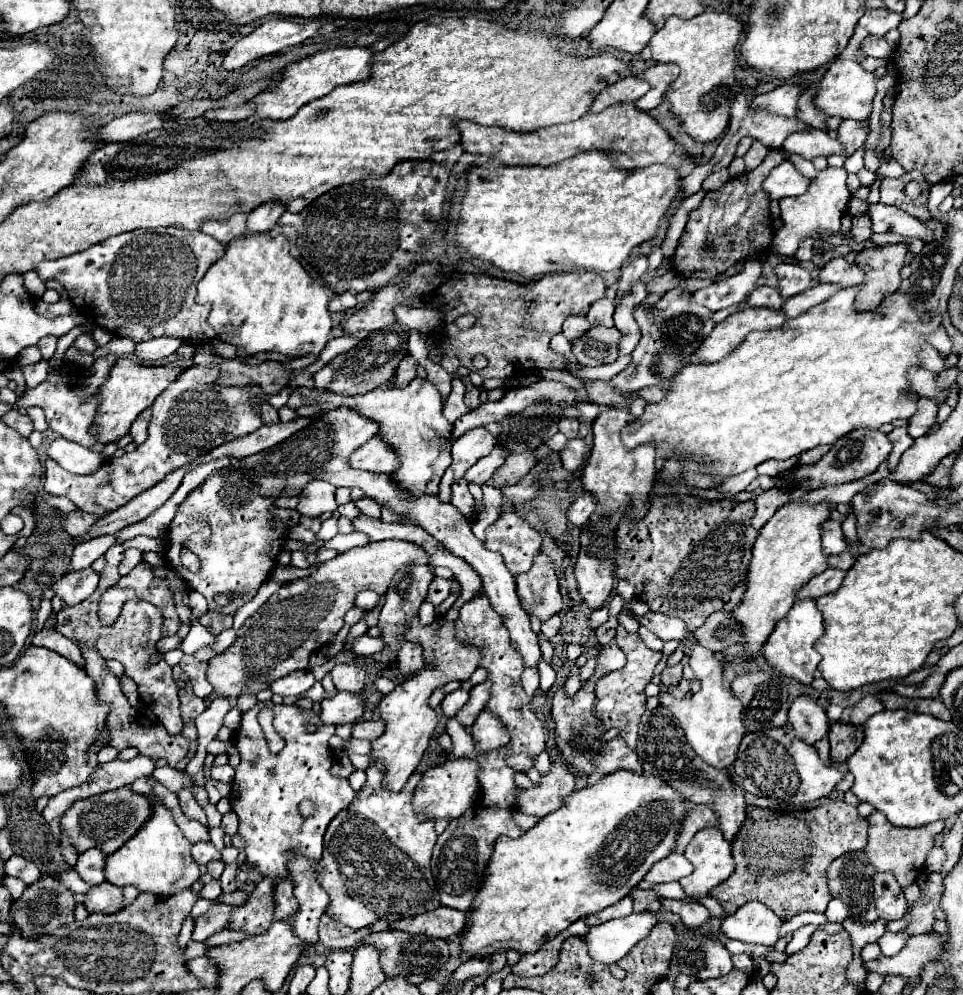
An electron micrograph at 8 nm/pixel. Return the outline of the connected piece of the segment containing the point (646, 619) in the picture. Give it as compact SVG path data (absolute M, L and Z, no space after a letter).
M648 612L646 616L638 618L638 622L648 626L648 630L654 632L662 640L684 642L684 640L692 640L692 636L694 636L688 630L688 626L684 626L684 622L680 618L668 618L668 616L662 616L658 612Z

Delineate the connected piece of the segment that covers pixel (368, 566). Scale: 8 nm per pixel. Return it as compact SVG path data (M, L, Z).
M382 540L342 552L320 564L316 574L286 584L282 590L284 596L288 596L290 586L290 598L270 596L238 630L236 642L210 660L208 682L212 684L214 694L238 698L244 694L244 688L248 688L248 694L256 694L268 688L272 680L308 668L310 654L324 648L324 644L342 628L344 614L354 606L356 592L376 590L378 594L386 594L396 570L408 564L428 564L428 554L412 542Z

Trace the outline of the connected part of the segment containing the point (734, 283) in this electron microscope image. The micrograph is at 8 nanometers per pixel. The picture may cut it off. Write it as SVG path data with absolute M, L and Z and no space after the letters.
M758 260L746 262L742 272L738 272L738 274L734 274L730 278L724 278L724 280L720 280L716 284L710 284L710 286L706 286L702 290L696 290L694 300L698 304L710 308L712 312L728 308L732 304L742 302L746 296L752 294L760 274L762 274L762 266L760 266Z

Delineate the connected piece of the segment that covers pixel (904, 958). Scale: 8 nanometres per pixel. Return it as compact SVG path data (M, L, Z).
M928 932L922 936L912 936L908 944L892 958L880 956L874 962L866 964L866 970L886 974L900 974L906 978L920 978L924 966L932 960L940 960L940 934Z

